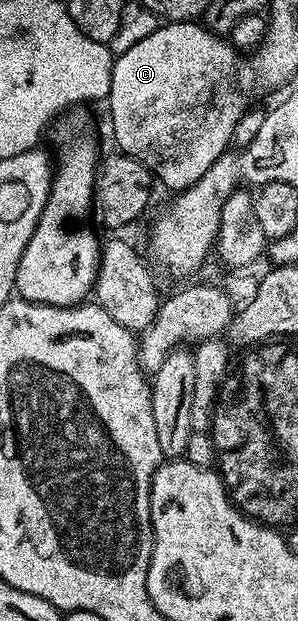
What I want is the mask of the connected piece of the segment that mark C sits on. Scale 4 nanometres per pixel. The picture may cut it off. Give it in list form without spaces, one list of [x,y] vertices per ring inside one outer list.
[[[198,22],[163,23],[132,50],[124,50],[114,61],[108,97],[117,151],[142,163],[158,184],[171,188],[174,194],[204,178],[212,162],[231,147],[236,124],[248,109],[238,85],[238,57],[238,48],[229,39],[214,35]]]

